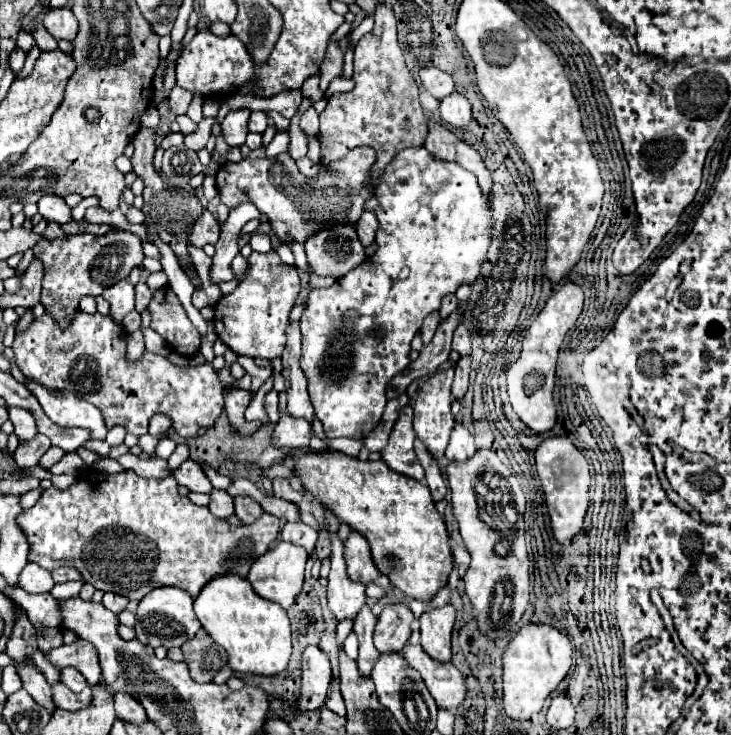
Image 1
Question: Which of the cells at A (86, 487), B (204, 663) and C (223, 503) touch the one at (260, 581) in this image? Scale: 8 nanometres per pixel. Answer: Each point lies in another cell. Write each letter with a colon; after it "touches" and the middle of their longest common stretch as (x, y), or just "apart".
A: touches (260, 556)
B: apart
C: apart

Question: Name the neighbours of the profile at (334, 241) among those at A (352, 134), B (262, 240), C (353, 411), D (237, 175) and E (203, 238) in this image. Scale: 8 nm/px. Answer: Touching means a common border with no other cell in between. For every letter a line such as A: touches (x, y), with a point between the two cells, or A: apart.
A: apart
B: apart
C: touches (352, 269)
D: touches (327, 226)
E: apart

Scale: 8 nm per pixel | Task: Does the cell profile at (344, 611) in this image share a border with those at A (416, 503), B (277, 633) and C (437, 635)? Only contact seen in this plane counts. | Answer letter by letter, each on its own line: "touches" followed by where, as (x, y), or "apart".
A: touches (333, 514)
B: apart
C: apart

